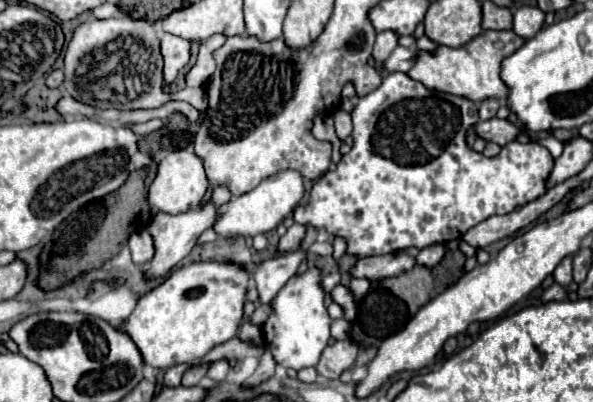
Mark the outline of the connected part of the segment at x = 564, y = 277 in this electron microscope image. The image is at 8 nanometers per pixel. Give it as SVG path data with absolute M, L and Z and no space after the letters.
M572 255L564 257L552 275L556 283L560 283L562 287L568 287L572 283Z

